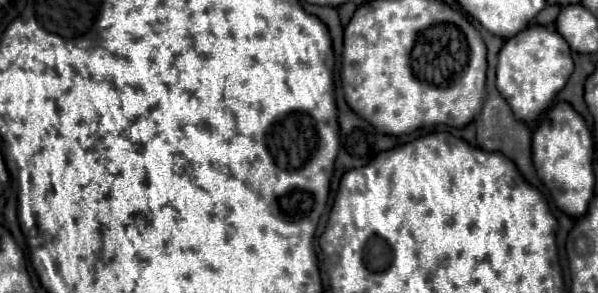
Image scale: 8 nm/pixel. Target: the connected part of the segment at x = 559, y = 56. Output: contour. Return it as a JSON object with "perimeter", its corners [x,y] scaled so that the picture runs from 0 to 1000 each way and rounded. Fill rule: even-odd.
{"perimeter":[[[891,85],[865,113],[865,126],[844,140],[841,167],[834,174],[831,304],[851,352],[865,413],[891,420],[925,358],[928,324],[945,297],[948,270],[958,249],[958,229],[962,222],[948,140],[931,106]]]}

